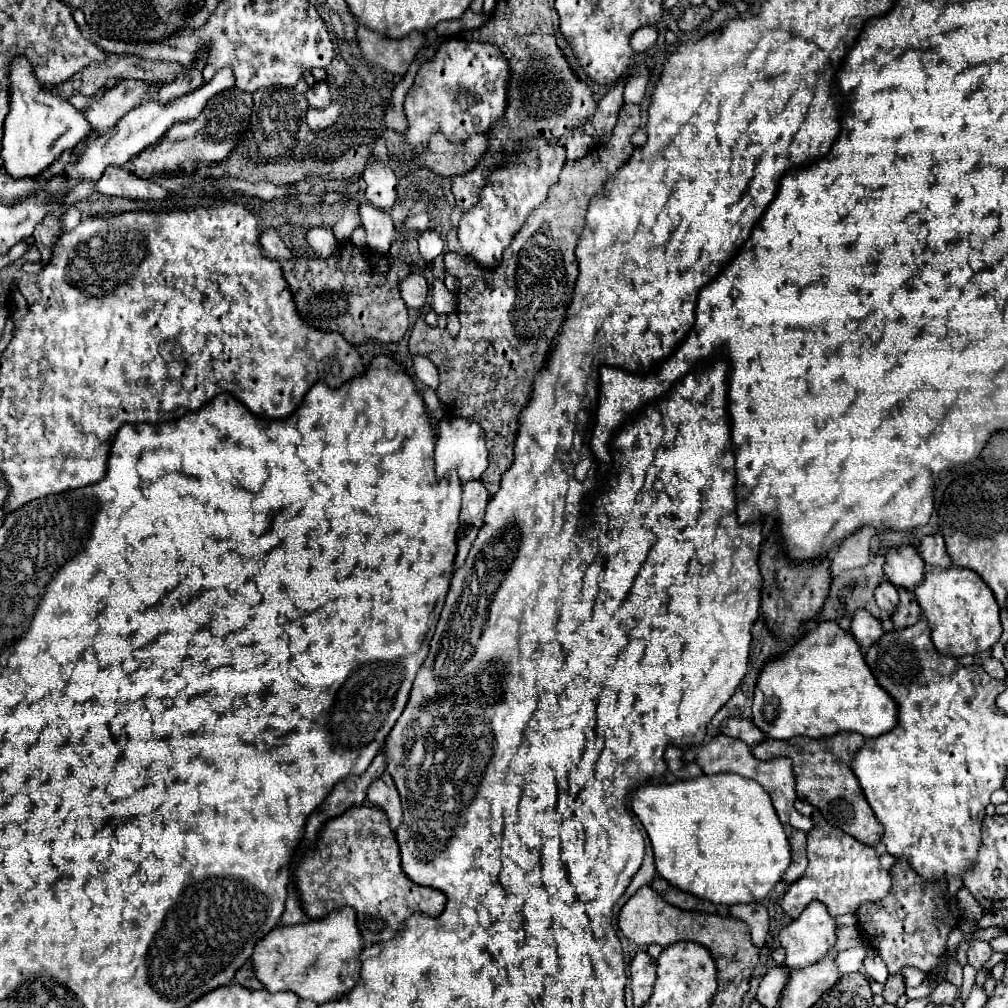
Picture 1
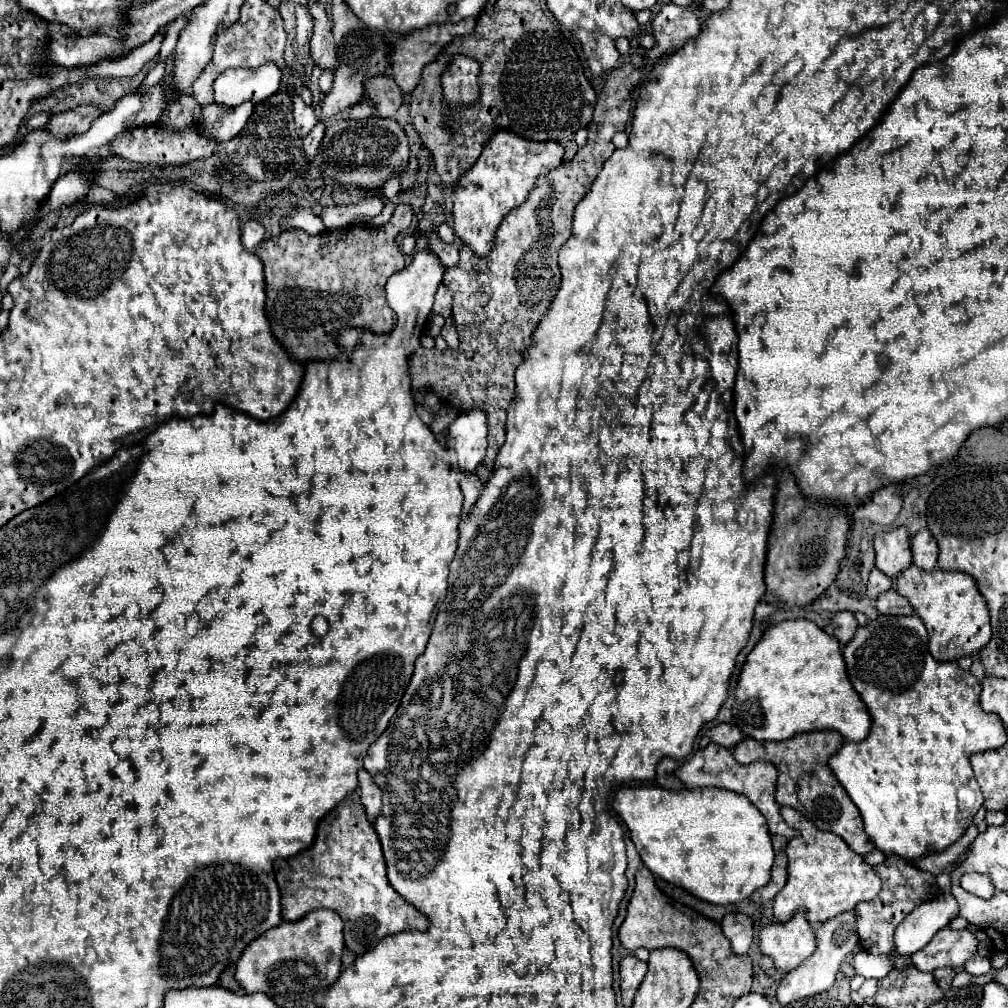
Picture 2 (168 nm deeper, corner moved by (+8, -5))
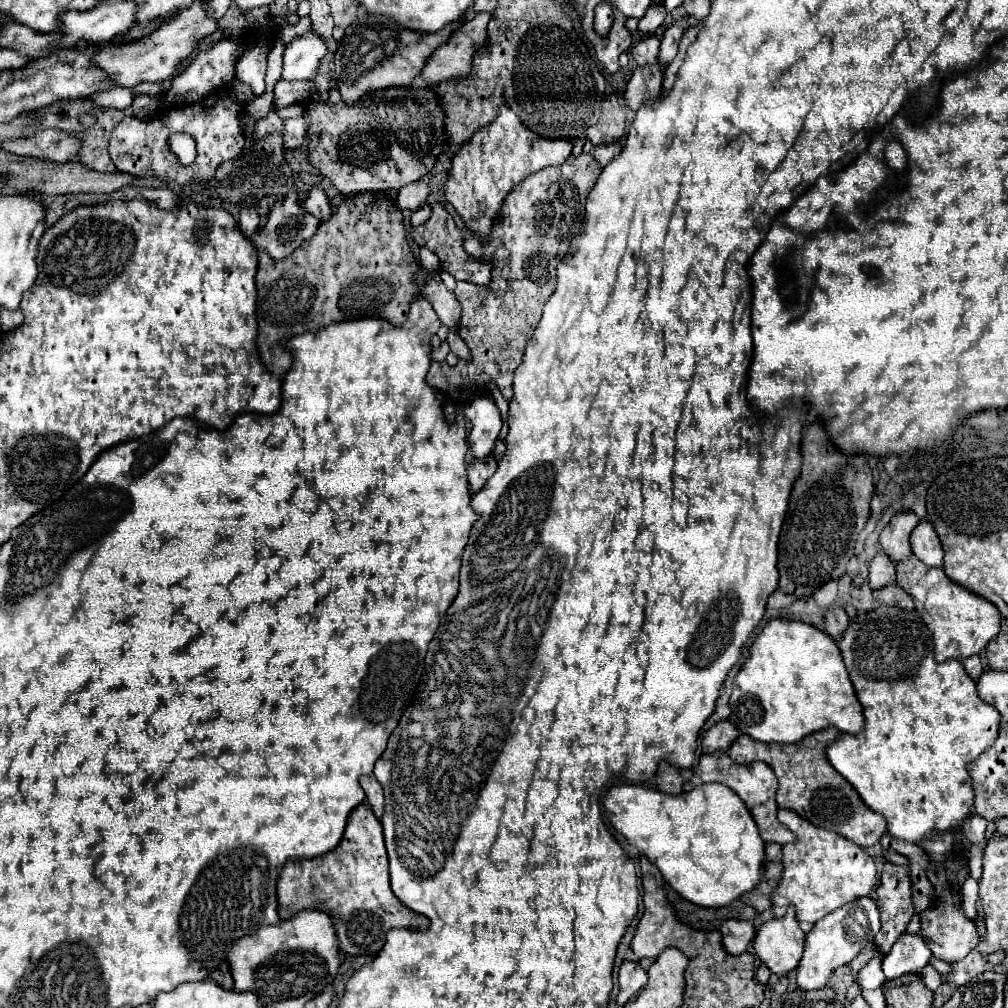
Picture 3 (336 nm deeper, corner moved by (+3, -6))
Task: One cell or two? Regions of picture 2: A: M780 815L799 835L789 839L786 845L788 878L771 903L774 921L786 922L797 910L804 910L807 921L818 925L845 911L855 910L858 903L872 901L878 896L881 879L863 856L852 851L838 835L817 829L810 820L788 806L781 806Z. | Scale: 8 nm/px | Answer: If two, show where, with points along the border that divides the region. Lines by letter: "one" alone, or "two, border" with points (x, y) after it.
A: one

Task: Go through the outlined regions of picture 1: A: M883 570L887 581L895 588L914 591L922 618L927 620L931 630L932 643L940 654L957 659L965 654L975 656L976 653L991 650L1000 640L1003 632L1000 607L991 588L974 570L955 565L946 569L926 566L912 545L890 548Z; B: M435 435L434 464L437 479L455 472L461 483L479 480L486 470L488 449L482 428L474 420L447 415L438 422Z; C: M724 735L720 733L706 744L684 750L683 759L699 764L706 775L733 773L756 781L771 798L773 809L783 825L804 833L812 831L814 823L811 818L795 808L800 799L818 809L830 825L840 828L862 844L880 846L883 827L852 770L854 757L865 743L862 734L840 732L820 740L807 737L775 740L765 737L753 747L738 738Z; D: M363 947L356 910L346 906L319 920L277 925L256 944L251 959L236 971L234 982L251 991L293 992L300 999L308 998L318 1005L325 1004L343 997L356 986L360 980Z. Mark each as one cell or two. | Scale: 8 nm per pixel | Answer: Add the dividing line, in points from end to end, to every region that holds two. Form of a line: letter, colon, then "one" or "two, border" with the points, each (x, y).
A: two, border (926, 566), (923, 579), (914, 590)
B: one
C: two, border (751, 747), (750, 751), (760, 760), (780, 756), (791, 760), (798, 799)
D: two, border (251, 958), (255, 977), (264, 988)

